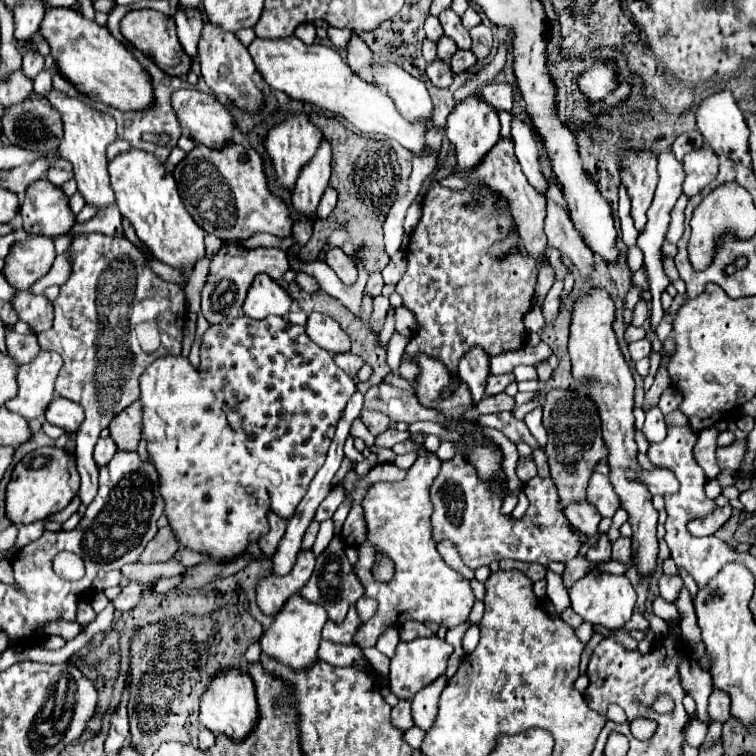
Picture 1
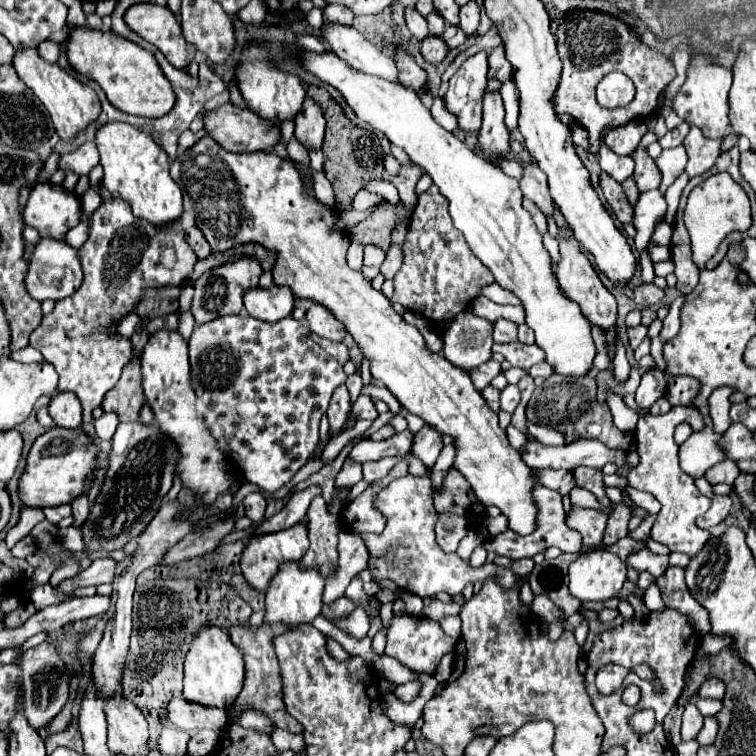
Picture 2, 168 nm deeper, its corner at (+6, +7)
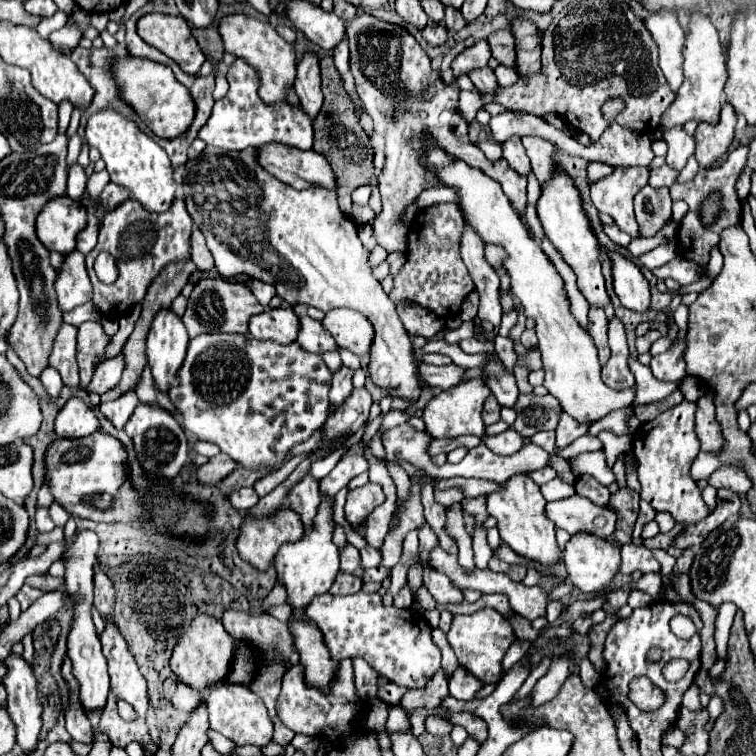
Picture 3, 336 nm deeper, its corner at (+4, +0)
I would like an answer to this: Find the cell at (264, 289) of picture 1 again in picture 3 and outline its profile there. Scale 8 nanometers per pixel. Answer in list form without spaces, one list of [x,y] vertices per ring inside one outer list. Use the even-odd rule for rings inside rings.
[[[293,307],[265,309],[259,315],[249,319],[249,333],[255,339],[273,339],[277,343],[291,343],[297,339],[299,317],[293,313]]]

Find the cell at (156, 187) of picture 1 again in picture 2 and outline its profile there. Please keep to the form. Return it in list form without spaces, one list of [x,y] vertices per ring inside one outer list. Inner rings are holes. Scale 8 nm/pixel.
[[[115,120],[97,128],[95,144],[101,154],[101,166],[105,168],[103,182],[111,196],[127,200],[137,218],[145,218],[157,226],[181,218],[181,188],[169,176],[169,156],[147,132]]]

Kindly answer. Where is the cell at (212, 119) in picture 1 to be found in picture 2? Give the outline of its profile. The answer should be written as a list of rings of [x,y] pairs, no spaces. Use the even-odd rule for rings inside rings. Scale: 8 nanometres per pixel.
[[[233,104],[207,112],[205,130],[229,152],[267,152],[281,142],[279,128],[269,128],[255,112]]]

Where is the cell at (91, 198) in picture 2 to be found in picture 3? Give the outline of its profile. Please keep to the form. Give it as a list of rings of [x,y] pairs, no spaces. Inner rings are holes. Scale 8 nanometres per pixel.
[[[75,165],[67,179],[67,195],[75,201],[81,201],[81,195],[85,193],[85,189],[87,189],[87,175],[79,165]]]

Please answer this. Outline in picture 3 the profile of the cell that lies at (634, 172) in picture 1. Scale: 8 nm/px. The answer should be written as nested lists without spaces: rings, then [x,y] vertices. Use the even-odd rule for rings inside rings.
[[[663,165],[663,167],[655,167],[655,169],[651,169],[649,185],[651,185],[651,187],[655,187],[655,189],[661,189],[661,187],[671,187],[671,185],[675,183],[677,175],[679,175],[679,173],[677,173],[675,169],[667,167],[667,165]]]

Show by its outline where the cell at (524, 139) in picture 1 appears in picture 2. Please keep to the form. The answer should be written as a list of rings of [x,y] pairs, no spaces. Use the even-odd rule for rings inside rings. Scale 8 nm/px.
[[[507,80],[503,82],[501,86],[501,96],[503,96],[503,102],[505,102],[505,124],[507,128],[517,128],[517,118],[519,118],[519,92],[517,92],[517,86],[513,80]]]

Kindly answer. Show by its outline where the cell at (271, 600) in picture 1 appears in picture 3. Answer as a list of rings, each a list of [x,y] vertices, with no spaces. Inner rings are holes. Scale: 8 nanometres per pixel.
[[[283,505],[267,519],[245,519],[237,539],[237,551],[241,559],[253,565],[257,571],[267,571],[279,547],[283,543],[297,543],[303,533],[305,529],[299,515],[295,515],[291,507]]]

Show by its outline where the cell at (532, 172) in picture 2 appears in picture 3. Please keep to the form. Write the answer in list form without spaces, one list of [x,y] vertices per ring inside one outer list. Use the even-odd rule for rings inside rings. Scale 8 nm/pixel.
[[[507,139],[507,143],[503,143],[503,157],[519,175],[527,177],[531,173],[531,163],[529,157],[525,155],[521,139]]]

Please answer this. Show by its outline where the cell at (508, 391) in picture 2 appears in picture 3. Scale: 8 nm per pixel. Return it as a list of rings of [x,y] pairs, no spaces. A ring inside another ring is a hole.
[[[491,359],[491,363],[485,367],[493,377],[489,377],[485,383],[491,387],[491,393],[497,397],[497,401],[503,407],[515,407],[519,389],[515,385],[515,377],[505,369],[505,365],[497,359]]]

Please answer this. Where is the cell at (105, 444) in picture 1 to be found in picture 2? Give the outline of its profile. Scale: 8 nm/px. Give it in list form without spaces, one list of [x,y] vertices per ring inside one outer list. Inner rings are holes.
[[[103,412],[103,416],[99,420],[95,420],[97,436],[103,438],[103,440],[113,438],[113,432],[115,432],[117,424],[119,424],[119,420],[117,420],[117,414],[115,412]]]

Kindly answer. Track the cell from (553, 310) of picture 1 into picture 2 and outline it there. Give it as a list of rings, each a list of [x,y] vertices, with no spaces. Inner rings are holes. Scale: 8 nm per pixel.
[[[545,232],[545,236],[543,236],[543,244],[545,244],[547,252],[551,254],[551,260],[553,260],[553,264],[557,264],[557,262],[559,262],[559,248],[557,248],[557,238],[553,238],[549,232]]]

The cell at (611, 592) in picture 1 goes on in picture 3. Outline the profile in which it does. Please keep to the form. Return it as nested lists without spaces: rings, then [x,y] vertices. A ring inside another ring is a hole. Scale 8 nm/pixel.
[[[573,535],[571,541],[567,543],[565,553],[563,553],[563,561],[565,561],[569,581],[573,583],[573,587],[579,589],[583,595],[591,595],[591,597],[609,593],[613,579],[621,567],[619,547],[605,539],[599,539],[595,535]]]

